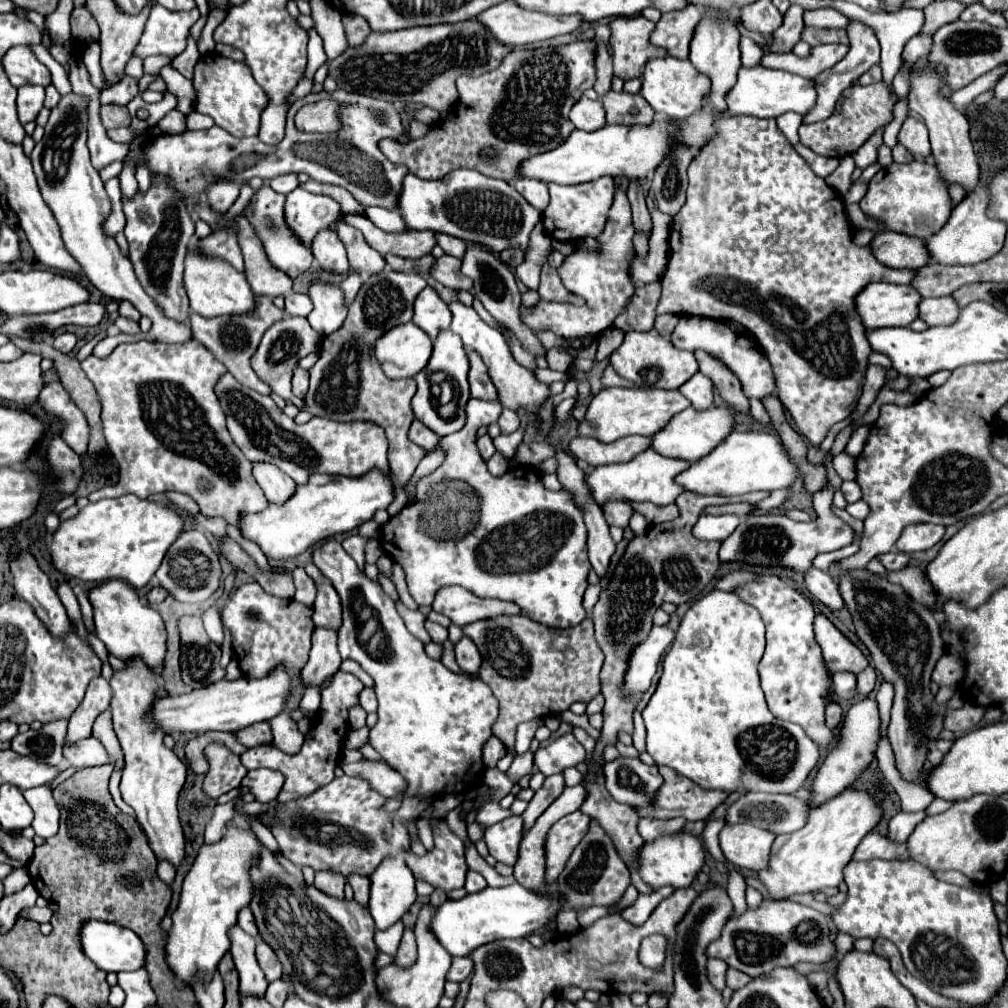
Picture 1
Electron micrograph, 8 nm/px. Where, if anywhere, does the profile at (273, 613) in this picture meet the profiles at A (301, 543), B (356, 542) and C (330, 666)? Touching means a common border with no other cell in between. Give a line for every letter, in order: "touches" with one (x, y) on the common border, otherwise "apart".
A: apart
B: apart
C: touches (309, 649)

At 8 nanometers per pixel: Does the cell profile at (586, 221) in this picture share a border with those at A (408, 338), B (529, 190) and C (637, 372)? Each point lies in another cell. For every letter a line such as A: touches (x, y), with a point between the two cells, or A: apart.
A: apart
B: touches (549, 197)
C: apart

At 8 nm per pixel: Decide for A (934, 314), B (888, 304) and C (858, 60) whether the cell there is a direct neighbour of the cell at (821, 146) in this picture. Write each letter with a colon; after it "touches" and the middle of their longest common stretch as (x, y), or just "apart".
A: apart
B: apart
C: touches (816, 121)

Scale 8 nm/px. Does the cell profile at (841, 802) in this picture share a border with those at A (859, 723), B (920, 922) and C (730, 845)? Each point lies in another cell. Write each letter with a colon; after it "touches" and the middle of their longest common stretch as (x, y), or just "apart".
A: touches (831, 799)
B: touches (844, 870)
C: touches (769, 857)

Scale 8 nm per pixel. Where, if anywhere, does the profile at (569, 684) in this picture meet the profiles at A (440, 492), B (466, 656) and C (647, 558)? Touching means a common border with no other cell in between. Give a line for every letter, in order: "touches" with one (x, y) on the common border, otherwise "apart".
A: touches (551, 625)
B: touches (478, 650)
C: touches (602, 653)

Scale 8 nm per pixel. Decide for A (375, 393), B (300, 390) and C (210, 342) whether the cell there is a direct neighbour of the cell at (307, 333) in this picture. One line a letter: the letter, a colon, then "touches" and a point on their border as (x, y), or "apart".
A: touches (319, 344)
B: touches (292, 378)
C: touches (254, 354)

